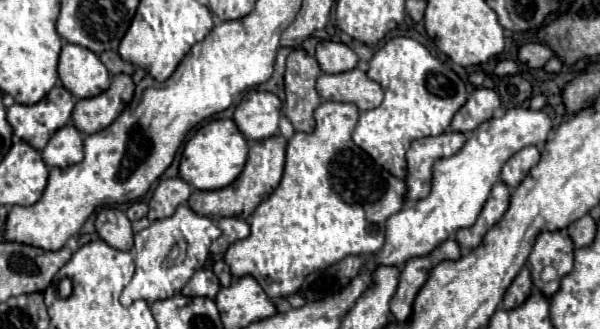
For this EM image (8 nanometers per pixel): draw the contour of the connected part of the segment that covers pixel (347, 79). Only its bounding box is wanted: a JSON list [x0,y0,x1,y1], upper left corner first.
[316,69,384,111]

